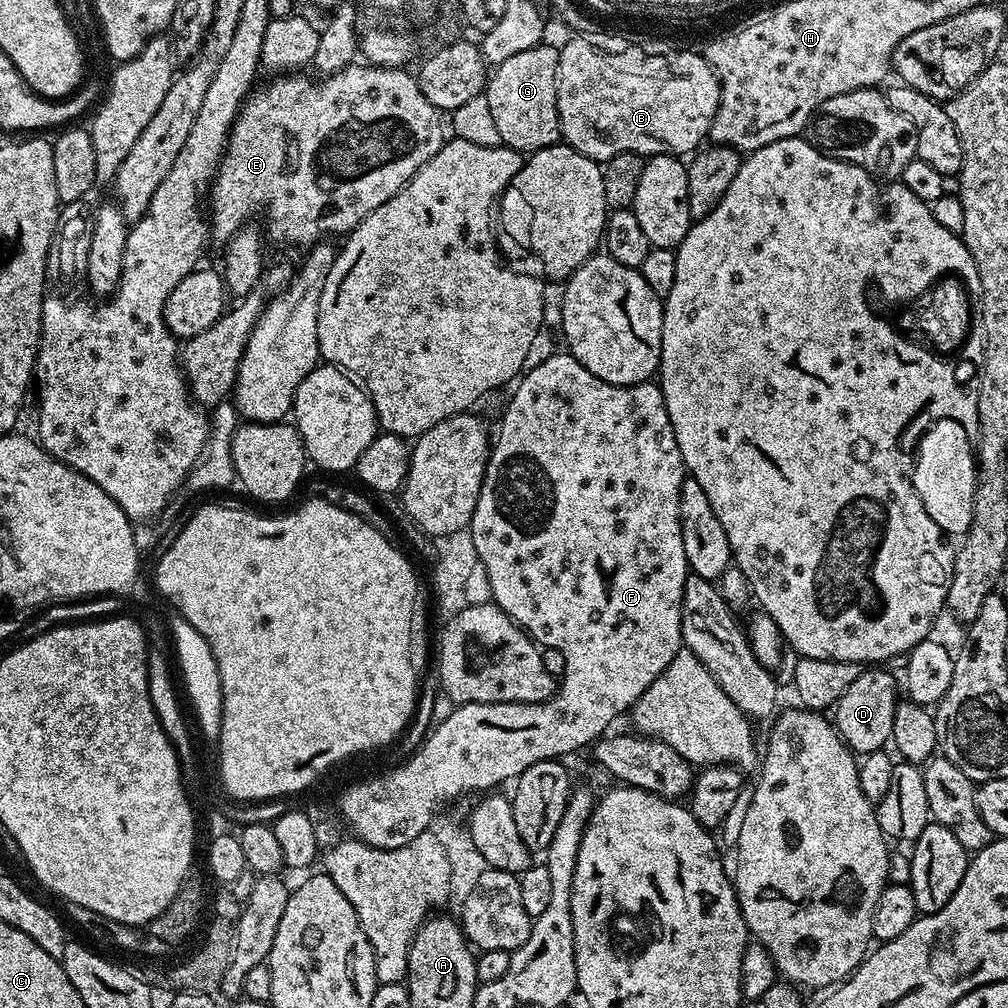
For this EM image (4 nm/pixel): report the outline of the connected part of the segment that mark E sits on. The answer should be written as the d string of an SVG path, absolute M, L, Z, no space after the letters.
M353 62L338 70L330 73L323 78L311 80L304 74L280 74L269 84L261 83L244 101L240 114L235 122L232 123L232 130L228 134L228 140L224 149L224 155L220 158L220 165L216 168L216 175L212 177L210 191L207 193L207 203L212 203L210 208L210 236L213 241L221 240L227 242L240 228L244 227L252 220L251 216L256 216L260 211L264 211L264 216L268 219L268 232L272 235L272 240L276 244L293 244L296 248L311 249L321 243L325 238L343 237L356 229L361 222L378 206L382 206L398 190L402 190L407 184L408 179L415 174L419 168L444 144L446 133L440 109L430 106L426 102L426 94L422 94L420 81L415 75L412 76L403 67L384 68L380 64L369 64L367 62Z

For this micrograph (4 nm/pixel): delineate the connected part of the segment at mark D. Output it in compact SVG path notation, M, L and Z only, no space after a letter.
M880 666L869 667L860 677L851 682L849 688L841 694L834 705L836 733L856 754L879 752L892 738L898 703L896 697L898 680L897 677L895 680L890 673L883 672L882 669L883 667Z

